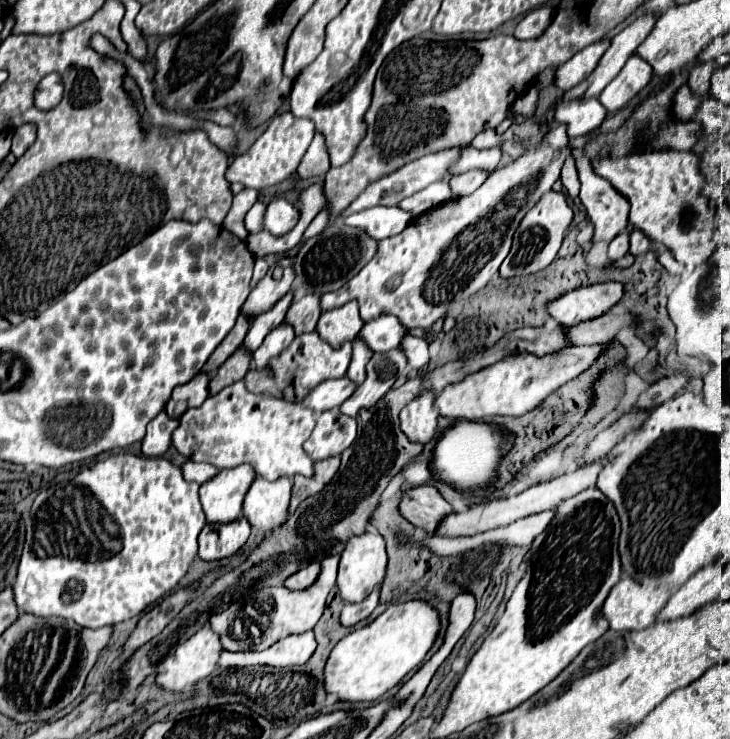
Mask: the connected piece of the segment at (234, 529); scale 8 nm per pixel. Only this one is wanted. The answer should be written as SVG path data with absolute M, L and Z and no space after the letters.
M239 518L239 522L231 526L205 524L205 528L199 534L199 558L205 562L213 562L233 556L247 542L249 530L251 528L247 526L245 518Z

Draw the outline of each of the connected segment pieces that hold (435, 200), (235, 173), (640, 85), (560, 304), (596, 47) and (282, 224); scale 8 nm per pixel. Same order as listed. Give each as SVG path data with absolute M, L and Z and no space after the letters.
M441 180L437 184L427 186L425 190L417 192L417 194L405 198L403 202L399 202L399 208L409 210L415 216L419 216L419 214L423 214L423 212L427 212L427 210L431 210L431 208L435 208L435 206L439 206L451 198L453 198L453 194L451 194L447 180Z
M289 112L275 116L271 120L269 128L249 148L249 152L243 156L237 156L231 162L231 166L227 170L227 180L241 182L245 188L255 188L255 190L283 182L285 178L289 178L297 170L303 154L307 152L307 148L313 140L313 134L315 134L315 126L307 118L295 118Z
M633 54L627 60L627 64L621 68L621 72L605 86L599 100L603 102L603 106L607 106L607 112L617 112L627 102L635 100L651 78L653 78L653 68Z
M605 282L605 284L595 284L595 286L585 286L579 290L573 290L571 294L565 294L565 298L559 298L555 302L551 302L549 314L563 326L577 326L579 322L587 322L587 320L595 320L599 316L603 316L605 312L609 312L619 300L623 298L623 284L621 282Z
M609 40L595 42L587 48L583 48L581 52L577 52L565 64L561 64L555 74L555 86L561 88L563 92L567 92L573 86L577 86L579 82L583 82L595 70L595 66L597 66L599 58L603 56L603 50L607 50L607 46L609 46Z
M275 198L265 208L263 230L267 230L273 236L287 234L295 226L297 218L299 218L299 214L297 214L297 208L293 204L289 204L283 198Z

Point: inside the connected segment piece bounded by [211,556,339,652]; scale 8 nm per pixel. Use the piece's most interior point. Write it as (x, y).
(279, 612)

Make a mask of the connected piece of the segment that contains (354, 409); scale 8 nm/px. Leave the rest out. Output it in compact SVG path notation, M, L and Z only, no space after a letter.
M401 348L389 352L375 352L367 364L367 378L355 390L351 400L347 400L339 410L347 416L357 416L361 408L371 408L385 396L385 392L395 384L401 370L405 370L407 358Z

